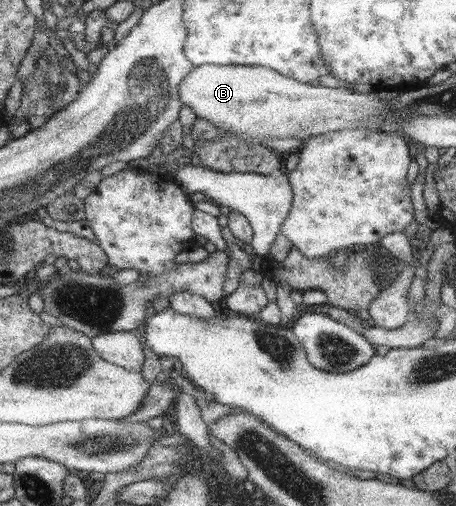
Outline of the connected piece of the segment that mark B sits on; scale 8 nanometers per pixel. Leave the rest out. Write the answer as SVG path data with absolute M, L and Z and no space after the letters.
M205 64L193 68L179 86L179 95L182 97L182 102L192 109L197 117L221 127L225 134L263 140L271 138L303 138L305 140L305 138L338 130L353 129L356 123L362 123L370 117L382 117L388 113L386 101L380 99L374 91L361 94L347 88L314 86L295 81L294 78L285 77L274 69L261 66Z

